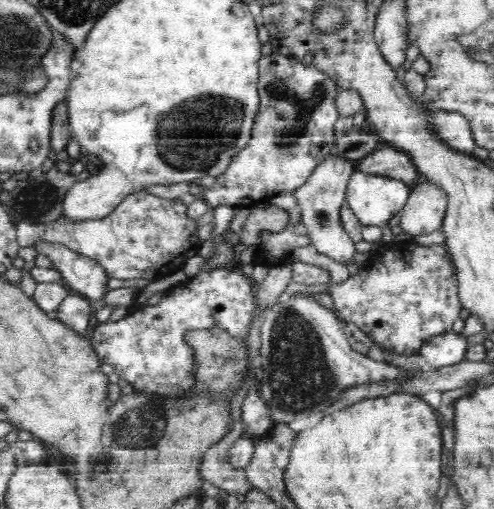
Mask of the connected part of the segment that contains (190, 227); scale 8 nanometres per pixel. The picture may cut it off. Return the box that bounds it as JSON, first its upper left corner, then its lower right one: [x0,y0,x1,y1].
[17,189,202,280]

